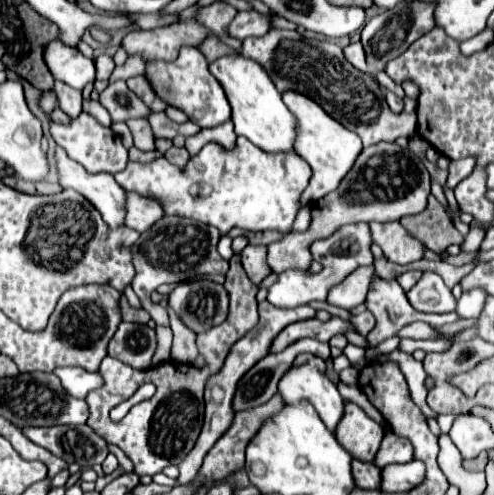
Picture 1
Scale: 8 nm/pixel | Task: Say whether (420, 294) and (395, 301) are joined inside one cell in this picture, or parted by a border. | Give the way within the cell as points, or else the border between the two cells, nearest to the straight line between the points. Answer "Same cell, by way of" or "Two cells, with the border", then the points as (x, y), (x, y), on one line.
Two cells, with the border (406, 293), (407, 299), (409, 299), (409, 303), (411, 303), (411, 305), (417, 311), (428, 314), (443, 314), (456, 312)

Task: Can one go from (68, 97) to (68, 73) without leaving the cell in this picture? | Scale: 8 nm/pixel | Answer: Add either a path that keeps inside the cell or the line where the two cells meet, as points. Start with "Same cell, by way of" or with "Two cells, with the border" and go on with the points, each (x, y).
Two cells, with the border (54, 80), (59, 80), (60, 82), (66, 83), (68, 86), (74, 87), (76, 90), (82, 92)

